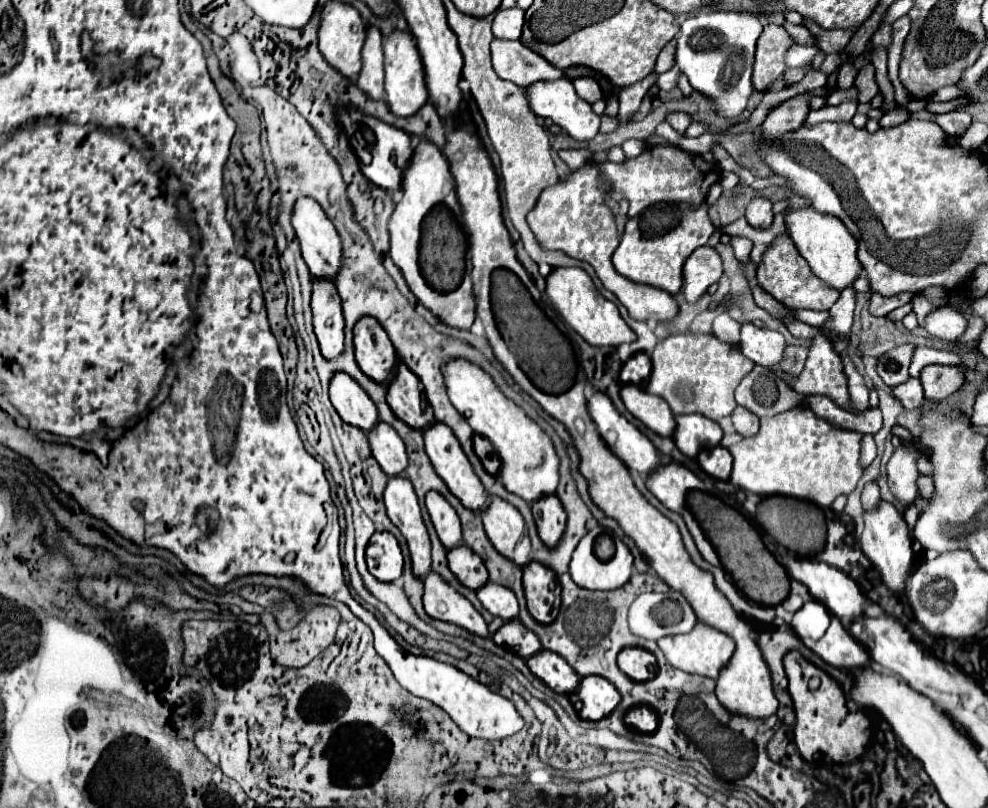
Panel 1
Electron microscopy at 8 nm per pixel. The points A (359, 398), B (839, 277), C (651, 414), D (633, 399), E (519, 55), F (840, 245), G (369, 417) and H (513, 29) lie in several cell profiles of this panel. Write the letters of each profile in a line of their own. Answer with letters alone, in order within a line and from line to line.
A G
B F
C D
E
H

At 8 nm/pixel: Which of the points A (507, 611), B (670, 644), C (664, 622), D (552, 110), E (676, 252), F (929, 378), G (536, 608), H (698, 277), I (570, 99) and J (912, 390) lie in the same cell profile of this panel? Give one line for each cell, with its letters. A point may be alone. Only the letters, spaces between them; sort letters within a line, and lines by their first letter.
A
B
C
D I
E
F
G
H
J

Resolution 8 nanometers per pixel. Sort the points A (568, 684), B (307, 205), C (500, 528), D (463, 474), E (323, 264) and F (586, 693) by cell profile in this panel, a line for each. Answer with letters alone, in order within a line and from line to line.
A
B E
C
D
F

